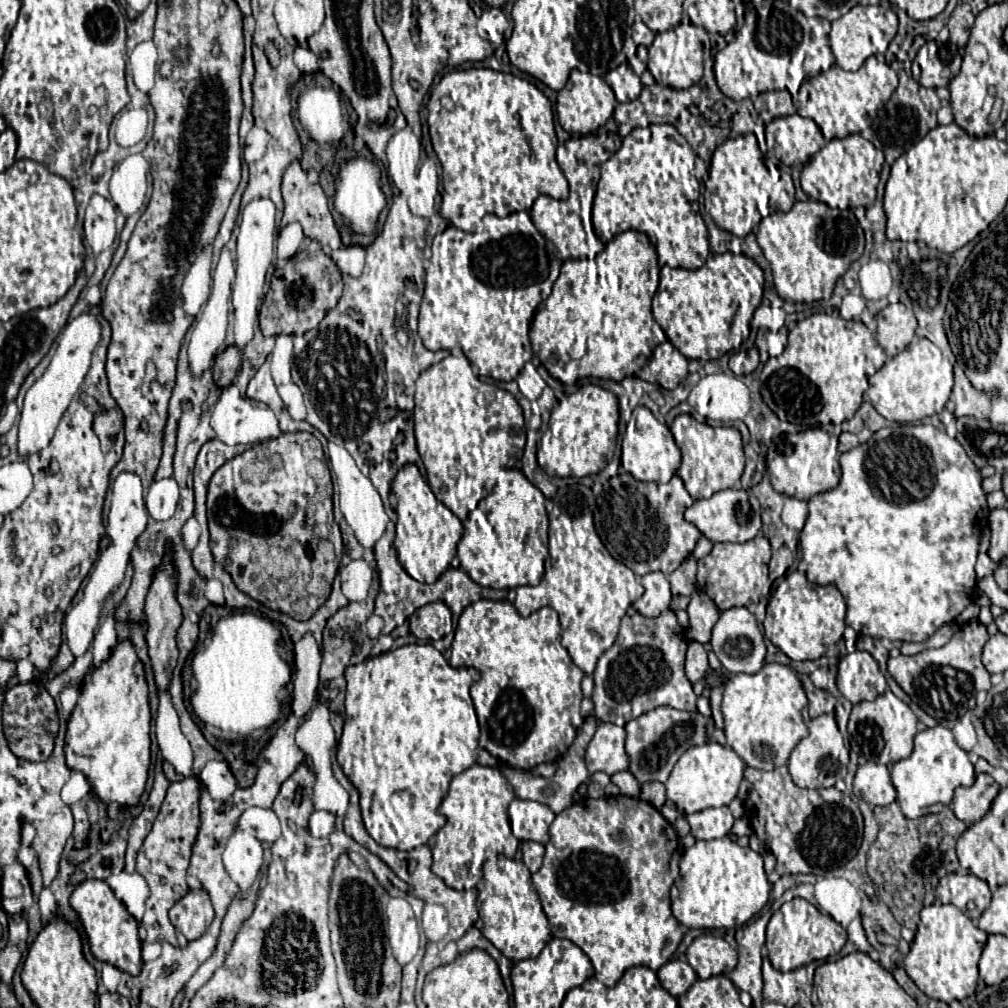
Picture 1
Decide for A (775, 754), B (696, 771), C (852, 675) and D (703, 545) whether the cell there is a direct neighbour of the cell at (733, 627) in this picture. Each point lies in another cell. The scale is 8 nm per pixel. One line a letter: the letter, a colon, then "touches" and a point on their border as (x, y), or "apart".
A: touches (747, 673)
B: apart
C: apart
D: apart

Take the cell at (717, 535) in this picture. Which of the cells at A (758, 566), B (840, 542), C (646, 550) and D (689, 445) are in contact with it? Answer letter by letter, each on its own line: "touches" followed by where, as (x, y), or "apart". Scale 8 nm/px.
A: touches (738, 542)
B: apart
C: touches (690, 521)
D: touches (711, 494)

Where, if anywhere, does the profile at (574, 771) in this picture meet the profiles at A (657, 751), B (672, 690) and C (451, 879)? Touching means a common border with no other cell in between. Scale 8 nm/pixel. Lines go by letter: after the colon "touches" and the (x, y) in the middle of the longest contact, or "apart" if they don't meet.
A: apart
B: touches (594, 716)
C: touches (507, 781)

